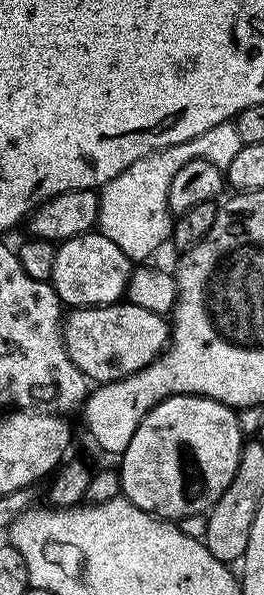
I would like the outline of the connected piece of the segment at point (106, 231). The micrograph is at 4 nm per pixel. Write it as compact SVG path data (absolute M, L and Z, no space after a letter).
M226 123L196 137L186 145L173 145L159 153L139 159L115 179L101 186L97 225L99 231L115 247L122 249L129 260L145 263L149 256L171 237L171 214L169 211L169 192L171 181L189 161L198 159L215 163L221 170L228 170L231 159L239 155L243 142L236 124Z

